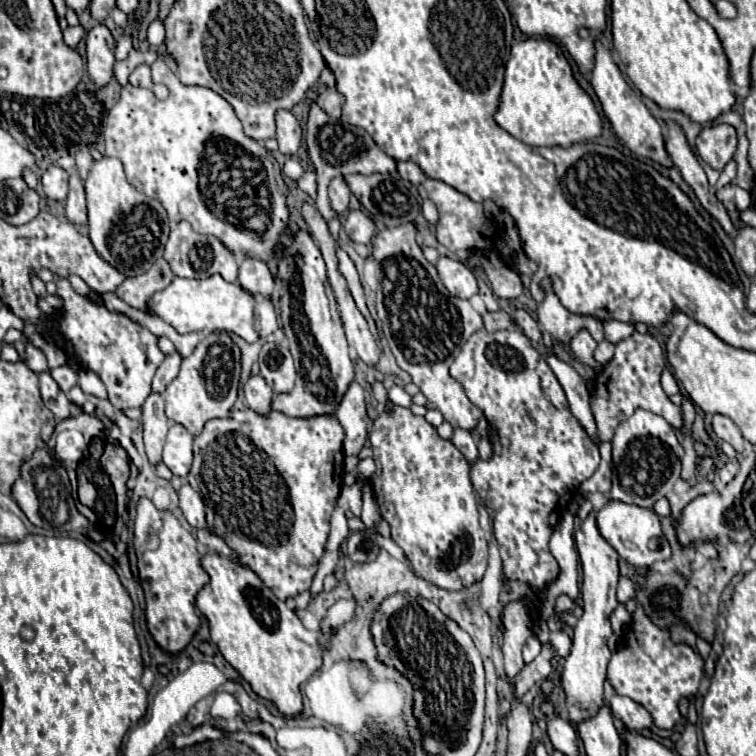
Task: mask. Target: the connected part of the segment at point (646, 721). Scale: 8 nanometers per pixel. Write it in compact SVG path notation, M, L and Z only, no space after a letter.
M606 684L604 698L606 698L612 714L616 718L620 718L626 728L630 728L630 730L644 730L644 728L652 726L650 712L644 706L640 706L638 702L630 700L630 698L614 694L614 690L610 690L610 684Z

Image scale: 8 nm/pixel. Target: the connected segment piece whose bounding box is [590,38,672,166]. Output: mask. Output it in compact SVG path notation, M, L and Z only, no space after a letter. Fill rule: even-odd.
M596 38L594 42L596 46L596 54L594 54L594 68L592 68L592 78L590 84L596 90L596 96L604 108L606 118L612 124L614 134L624 140L624 144L638 156L650 158L662 166L672 166L670 156L664 150L664 136L662 136L662 128L660 124L654 120L654 116L648 112L648 108L644 106L644 102L636 96L636 92L626 84L626 80L622 78L618 66L614 64L610 50L600 42L600 38Z

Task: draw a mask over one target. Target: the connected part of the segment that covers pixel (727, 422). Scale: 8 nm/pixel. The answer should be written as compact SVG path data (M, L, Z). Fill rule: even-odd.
M714 414L714 416L712 416L712 428L714 428L714 432L716 432L718 438L730 442L730 444L742 454L742 450L744 450L744 438L742 438L738 426L736 426L728 416Z

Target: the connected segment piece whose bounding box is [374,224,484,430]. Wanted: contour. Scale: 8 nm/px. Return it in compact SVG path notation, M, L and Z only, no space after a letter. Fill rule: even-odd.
M402 224L378 232L374 238L374 260L380 268L374 302L382 336L394 352L398 366L412 376L412 382L428 398L428 408L440 410L452 428L472 430L478 424L482 410L468 400L462 384L450 376L448 368L468 338L484 328L482 316L468 300L452 298L444 288L436 268L424 258L416 244L414 224Z

